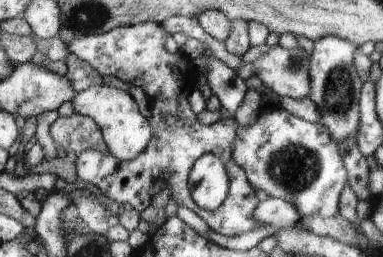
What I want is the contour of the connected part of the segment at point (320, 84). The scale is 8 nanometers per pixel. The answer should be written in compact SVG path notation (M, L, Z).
M326 35L313 41L309 73L311 91L309 97L318 105L321 123L328 127L336 142L354 139L359 125L359 100L363 80L355 67L355 53L359 46L336 35Z

